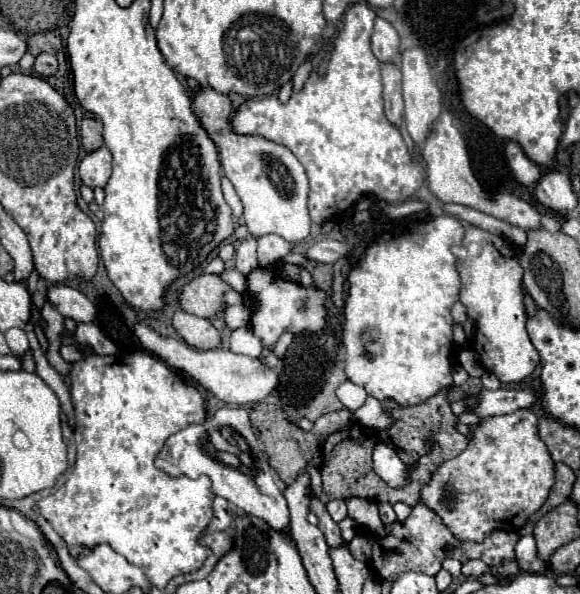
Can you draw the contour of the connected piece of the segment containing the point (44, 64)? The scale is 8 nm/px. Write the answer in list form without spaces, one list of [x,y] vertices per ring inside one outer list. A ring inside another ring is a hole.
[[[40,54],[34,62],[34,70],[40,74],[40,76],[52,76],[56,74],[58,70],[58,62],[56,62],[56,56],[54,54]]]

